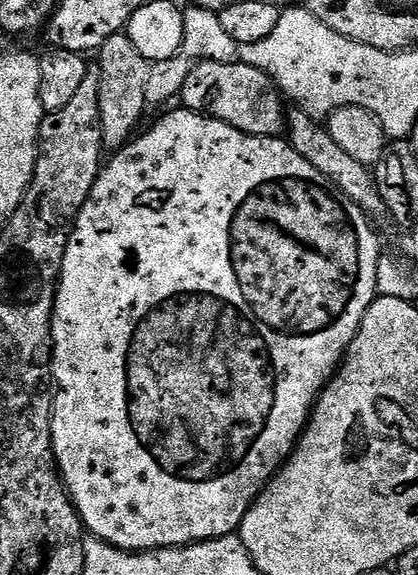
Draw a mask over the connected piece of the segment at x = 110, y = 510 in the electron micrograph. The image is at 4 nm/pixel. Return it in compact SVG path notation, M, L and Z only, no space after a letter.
M178 107L175 113L166 113L150 130L139 132L129 145L122 146L113 154L114 157L101 166L96 183L74 220L74 230L68 239L68 247L64 251L62 273L58 276L58 294L54 300L52 315L52 339L54 340L54 410L52 415L52 447L54 461L58 464L58 475L63 485L70 493L78 514L82 520L85 532L90 537L98 537L107 545L123 549L125 553L149 553L152 549L177 549L183 545L196 545L199 541L215 541L221 537L237 534L242 528L242 520L250 505L262 493L274 474L282 468L287 457L298 444L307 421L310 419L314 402L318 400L323 389L330 384L337 374L346 350L354 342L358 328L370 305L378 293L378 237L369 225L367 214L356 203L349 201L337 187L332 184L308 159L296 155L296 151L285 140L277 137L253 137L236 127L202 113L193 113L191 109Z

